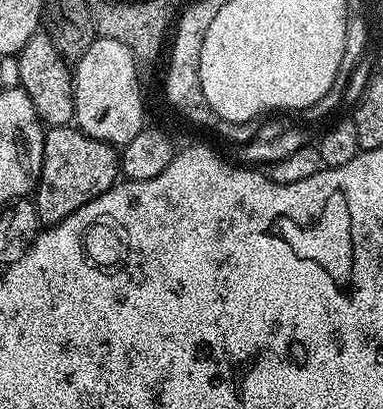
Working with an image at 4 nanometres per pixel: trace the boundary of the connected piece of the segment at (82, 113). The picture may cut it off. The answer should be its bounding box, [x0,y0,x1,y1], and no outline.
[72,37,146,147]

